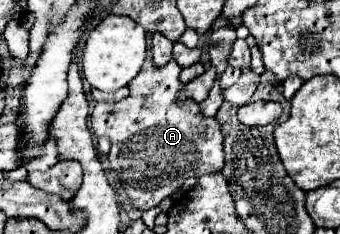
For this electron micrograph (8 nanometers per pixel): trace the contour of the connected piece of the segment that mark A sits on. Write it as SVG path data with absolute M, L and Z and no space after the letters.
M152 32L146 34L147 38L147 56L142 70L138 76L130 82L130 96L120 100L120 102L98 102L94 106L94 112L90 116L92 120L92 132L102 138L108 136L112 140L112 150L108 154L110 166L114 172L118 172L124 178L124 190L130 198L130 202L140 208L140 210L150 210L158 206L166 196L174 194L186 178L190 176L200 176L200 168L204 164L204 174L220 172L224 168L224 150L222 150L222 130L216 118L206 118L202 110L198 108L196 102L184 102L176 104L176 96L182 90L182 82L178 80L180 66L176 62L168 62L166 66L156 66L152 60Z

